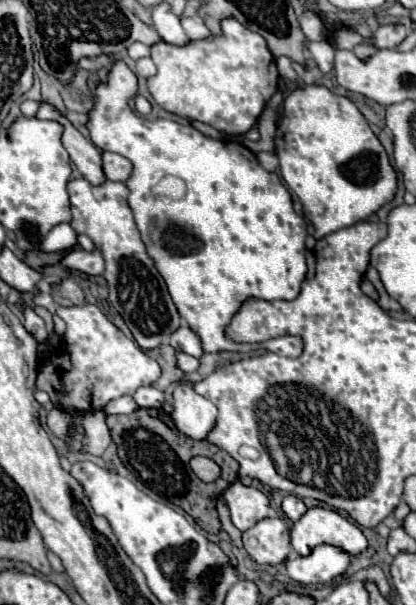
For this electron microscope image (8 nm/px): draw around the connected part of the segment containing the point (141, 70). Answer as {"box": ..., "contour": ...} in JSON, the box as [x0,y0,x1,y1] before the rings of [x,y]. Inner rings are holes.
{"box":[136,58,156,78],"contour":[[[140,58],[140,60],[136,62],[136,72],[138,72],[140,76],[144,76],[144,78],[154,76],[154,74],[156,74],[156,66],[154,66],[152,58]]]}

